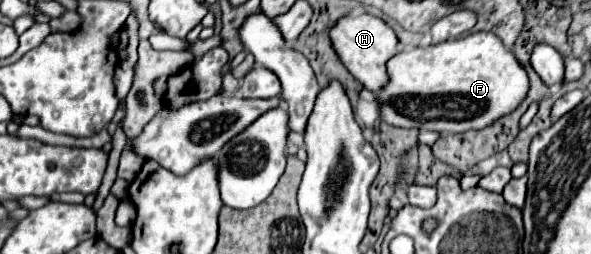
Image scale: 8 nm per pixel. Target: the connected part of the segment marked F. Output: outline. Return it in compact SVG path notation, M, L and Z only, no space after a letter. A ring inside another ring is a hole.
M472 32L464 38L446 40L428 48L402 50L388 62L390 82L378 94L380 100L380 120L400 126L400 128L418 128L426 126L428 130L436 130L440 134L458 134L466 130L480 130L496 122L496 118L516 110L530 90L528 74L516 60L516 56L496 38L496 34L488 32Z

